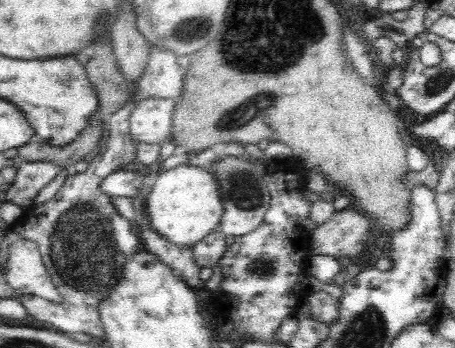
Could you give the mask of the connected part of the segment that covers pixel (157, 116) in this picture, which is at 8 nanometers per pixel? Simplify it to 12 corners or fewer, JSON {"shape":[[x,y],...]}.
{"shape":[[147,98],[131,111],[132,143],[171,137],[174,102]]}

